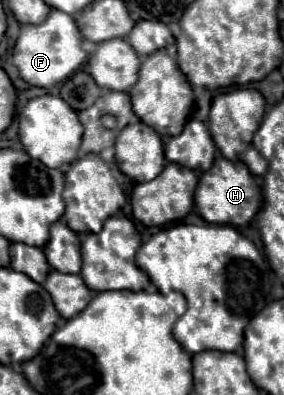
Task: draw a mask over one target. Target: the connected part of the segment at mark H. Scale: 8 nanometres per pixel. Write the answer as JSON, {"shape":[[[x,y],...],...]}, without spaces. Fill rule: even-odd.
{"shape":[[[216,157],[212,169],[208,169],[196,187],[194,193],[194,203],[202,215],[204,221],[208,223],[218,223],[218,225],[232,225],[232,227],[244,227],[250,225],[256,211],[262,205],[262,193],[258,183],[254,181],[252,173],[242,161],[230,161],[226,157]]]}

